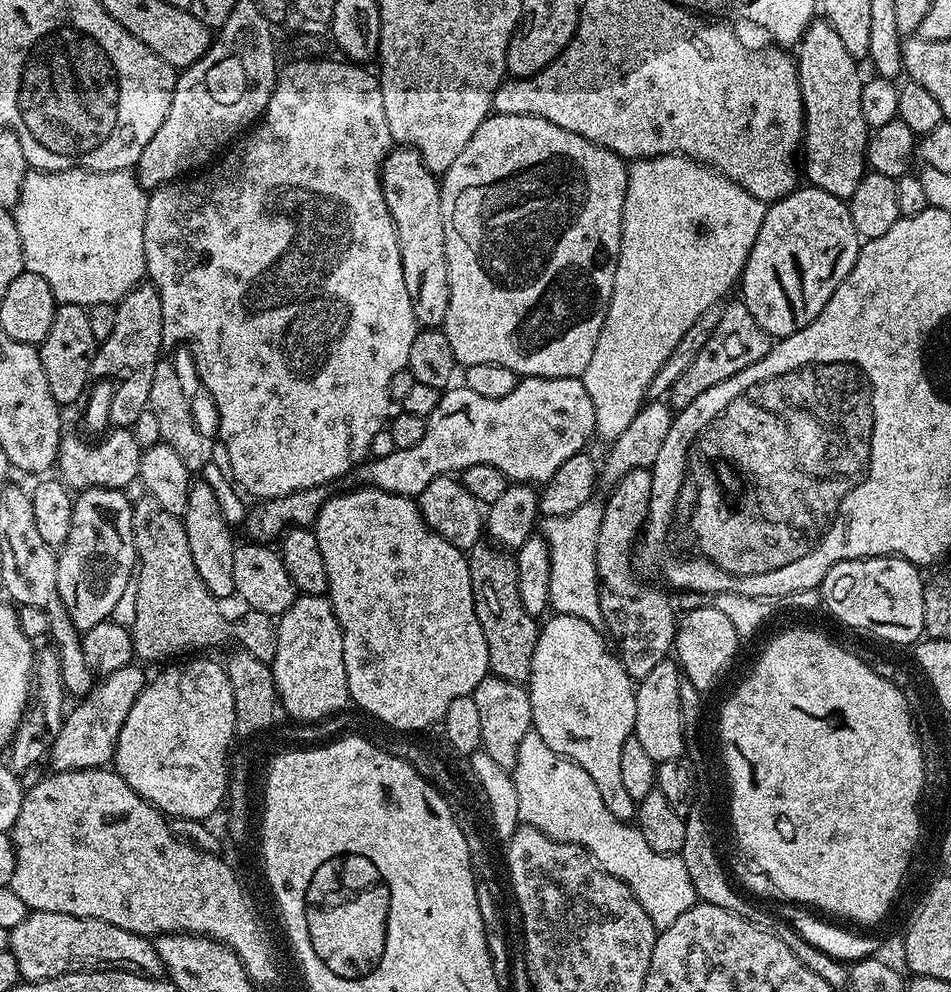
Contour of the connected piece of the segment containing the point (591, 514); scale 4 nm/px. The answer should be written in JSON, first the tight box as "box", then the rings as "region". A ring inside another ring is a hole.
{"box":[542,498,604,626],"region":[[[593,498],[578,510],[561,516],[544,516],[542,535],[548,542],[550,554],[550,598],[548,603],[553,613],[574,616],[600,626],[604,623],[600,605],[600,575],[596,569],[596,543],[604,517],[604,504]]]}

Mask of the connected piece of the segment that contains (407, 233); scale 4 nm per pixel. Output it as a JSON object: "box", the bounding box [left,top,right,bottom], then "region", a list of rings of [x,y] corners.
{"box":[380,146,448,328],"region":[[[407,146],[393,147],[380,170],[380,185],[386,206],[396,224],[400,243],[400,265],[410,294],[417,325],[440,328],[448,313],[448,271],[444,249],[444,219],[440,209],[440,180]]]}

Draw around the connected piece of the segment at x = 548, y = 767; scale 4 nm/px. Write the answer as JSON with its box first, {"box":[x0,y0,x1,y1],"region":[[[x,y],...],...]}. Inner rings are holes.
{"box":[510,730,698,930],"region":[[[535,730],[528,732],[526,738],[522,738],[518,746],[516,764],[510,769],[510,773],[518,794],[520,820],[534,825],[539,832],[546,833],[550,838],[582,846],[602,870],[614,874],[614,878],[630,886],[630,890],[638,898],[638,902],[642,902],[642,908],[646,910],[657,930],[668,928],[670,922],[678,918],[678,914],[686,914],[686,910],[690,910],[698,902],[694,882],[691,881],[682,856],[658,854],[653,850],[646,838],[642,838],[635,823],[619,820],[606,808],[602,794],[598,794],[598,786],[594,786],[594,778],[590,778],[590,774],[586,774],[586,770],[582,770],[582,766],[572,760],[557,756]]]}

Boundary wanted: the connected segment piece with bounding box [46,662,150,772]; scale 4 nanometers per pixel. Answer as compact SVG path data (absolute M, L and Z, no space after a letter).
M129 662L122 666L122 670L114 670L99 677L93 683L90 694L83 696L77 703L80 705L67 709L62 726L58 730L58 738L54 738L52 750L46 757L47 763L52 763L52 772L69 772L71 768L102 768L113 763L118 734L122 734L126 714L130 714L130 706L134 706L150 679L149 673L144 673L139 667L139 663Z

